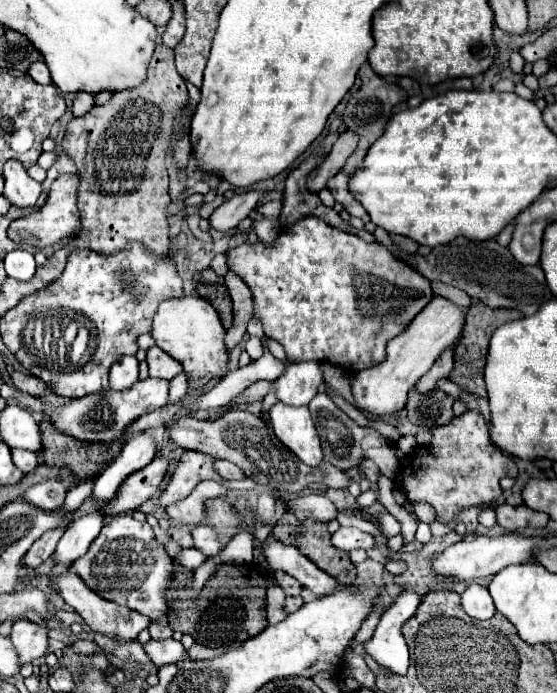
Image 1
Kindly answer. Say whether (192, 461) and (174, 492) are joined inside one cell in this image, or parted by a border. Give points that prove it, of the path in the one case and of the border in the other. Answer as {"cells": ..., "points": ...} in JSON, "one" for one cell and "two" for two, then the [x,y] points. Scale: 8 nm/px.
{"cells":"one","points":[[180,477]]}

